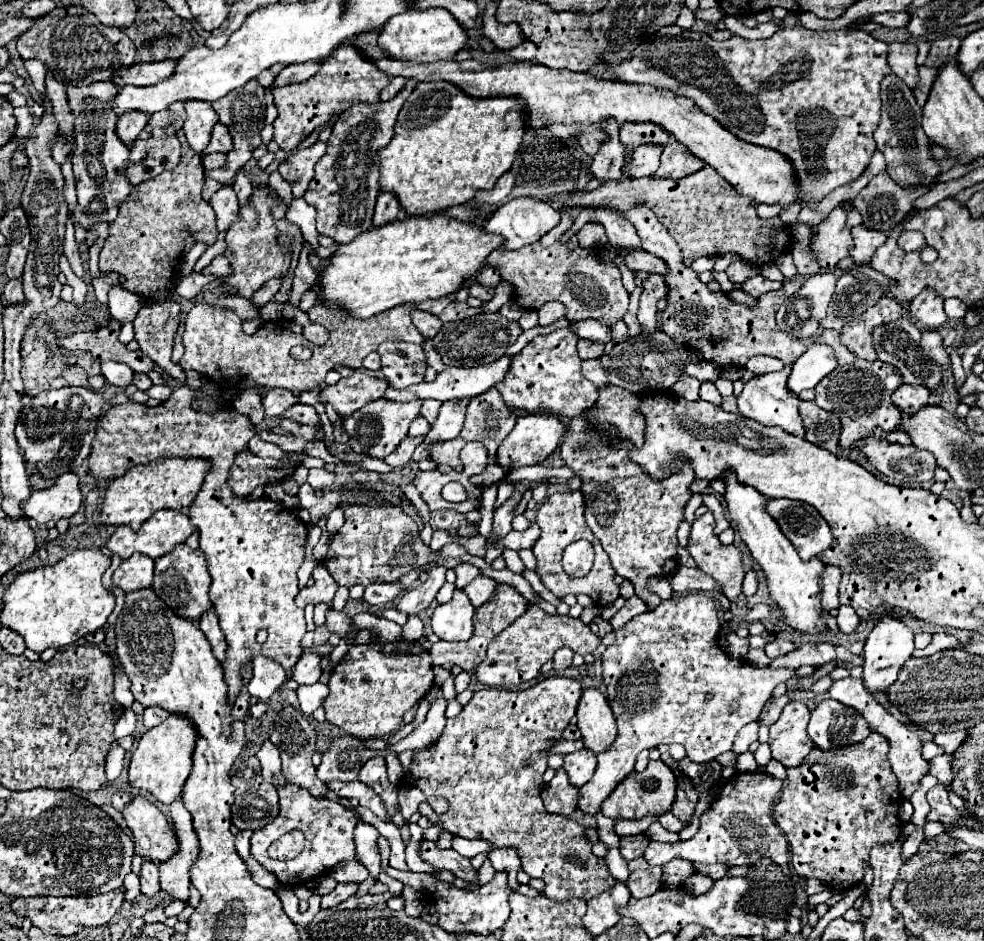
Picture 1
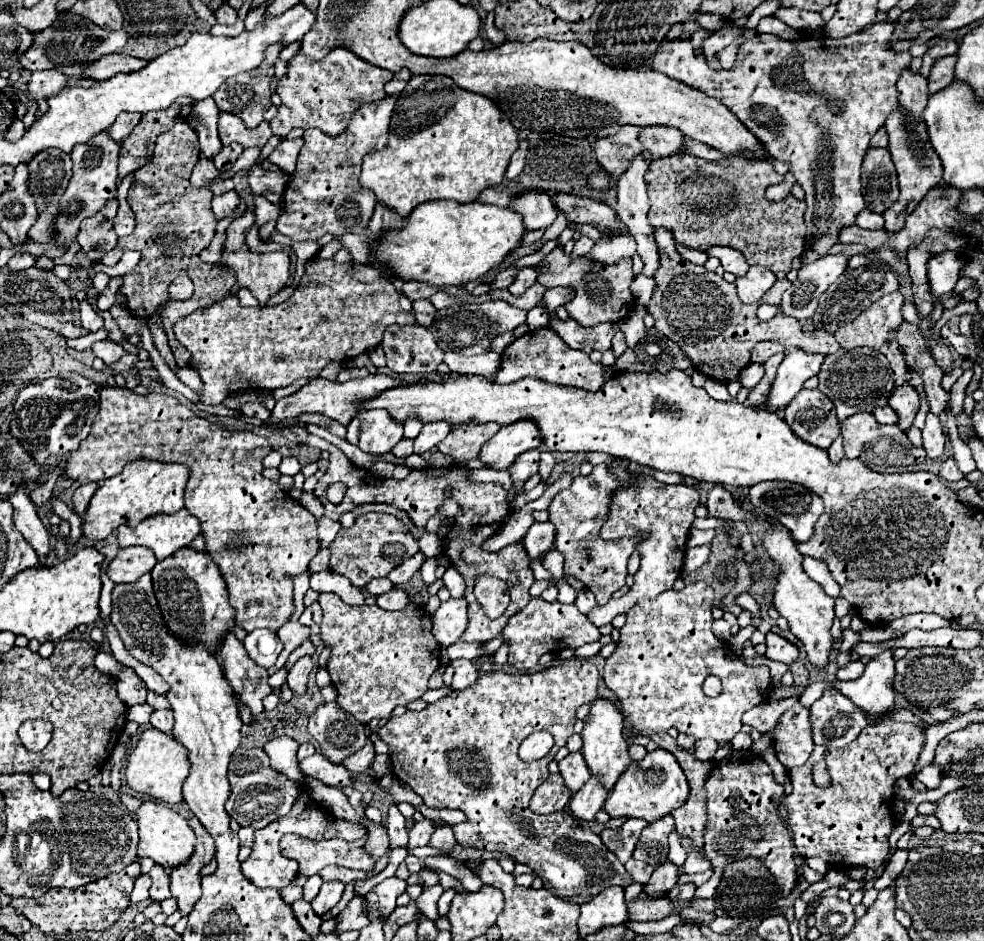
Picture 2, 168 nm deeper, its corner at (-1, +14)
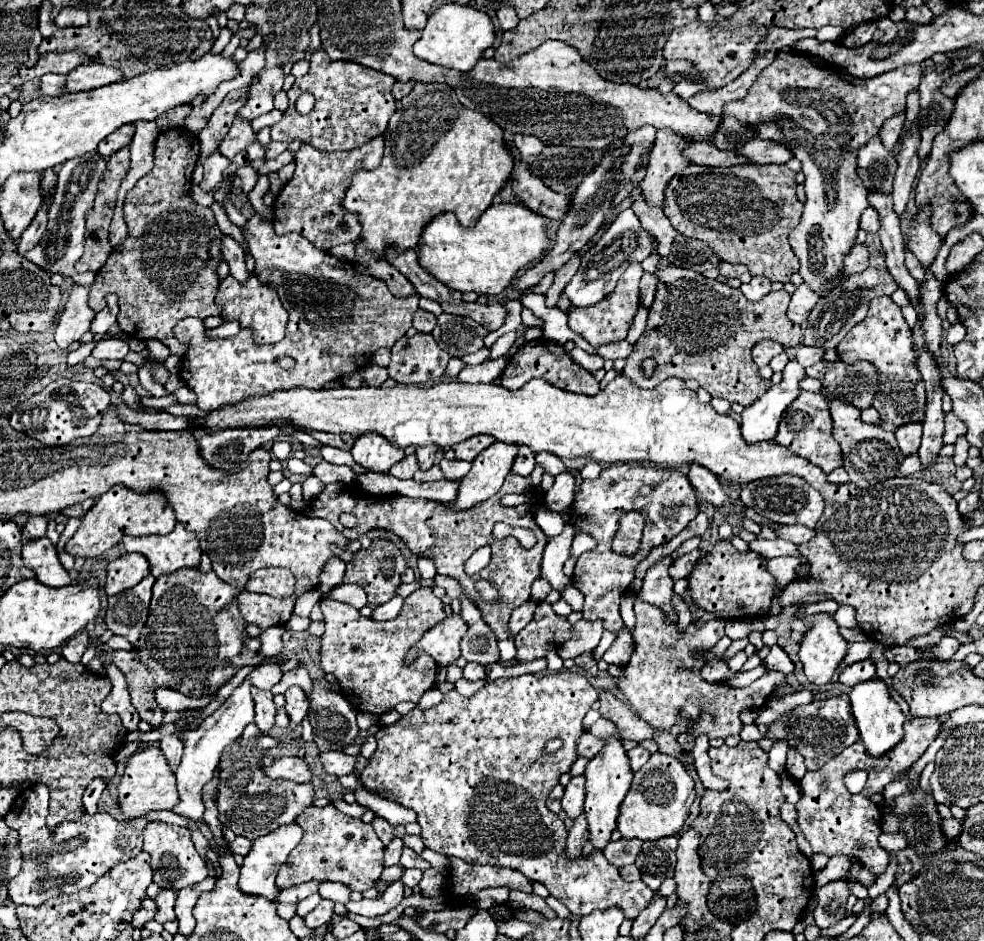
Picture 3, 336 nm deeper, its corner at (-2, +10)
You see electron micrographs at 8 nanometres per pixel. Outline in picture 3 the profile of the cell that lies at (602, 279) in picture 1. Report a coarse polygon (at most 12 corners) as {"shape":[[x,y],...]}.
{"shape":[[632,264],[598,304],[572,308],[568,326],[592,346],[624,340],[644,270]]}

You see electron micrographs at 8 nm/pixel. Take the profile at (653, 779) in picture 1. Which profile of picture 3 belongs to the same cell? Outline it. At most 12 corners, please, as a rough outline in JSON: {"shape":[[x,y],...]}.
{"shape":[[654,752],[620,804],[622,838],[678,830],[694,804],[680,760]]}

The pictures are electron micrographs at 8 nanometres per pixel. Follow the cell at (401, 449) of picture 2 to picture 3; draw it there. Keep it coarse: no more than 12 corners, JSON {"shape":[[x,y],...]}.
{"shape":[[406,456],[390,468],[390,474],[408,480],[418,470],[416,456]]}

